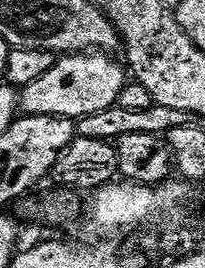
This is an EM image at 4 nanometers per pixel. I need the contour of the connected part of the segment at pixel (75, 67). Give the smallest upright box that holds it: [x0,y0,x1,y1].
[21,53,128,121]

